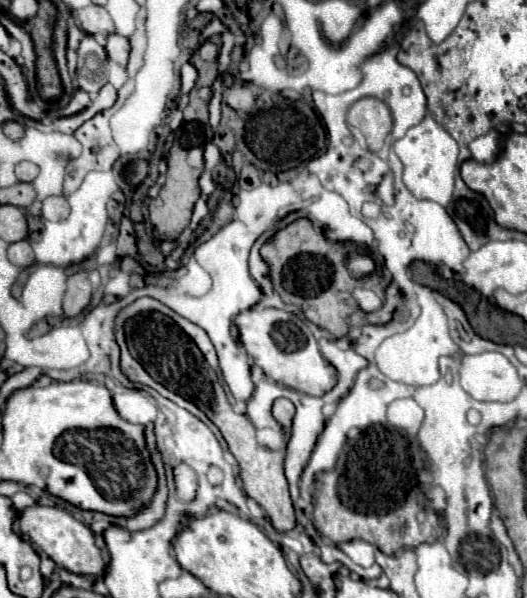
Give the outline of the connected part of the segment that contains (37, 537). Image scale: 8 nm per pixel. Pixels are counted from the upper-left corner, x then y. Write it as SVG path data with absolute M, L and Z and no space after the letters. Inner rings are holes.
M31 506L19 516L19 528L23 534L31 538L59 568L65 568L73 574L83 574L83 576L101 576L105 562L101 556L101 550L95 546L95 536L93 532L79 520L75 520L69 512L59 510L59 508L49 508L49 506Z

